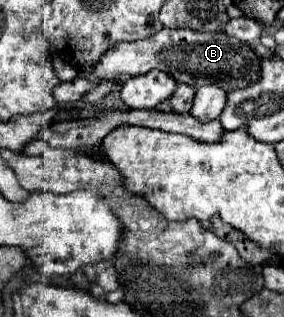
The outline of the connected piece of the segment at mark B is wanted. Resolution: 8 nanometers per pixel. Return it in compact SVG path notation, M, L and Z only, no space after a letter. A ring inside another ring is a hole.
M161 29L149 39L119 43L109 49L93 75L97 79L121 79L143 75L151 69L159 69L175 77L177 83L193 85L195 89L205 85L219 85L225 91L245 89L261 79L259 55L249 43L237 41L227 33L193 33L193 29Z

